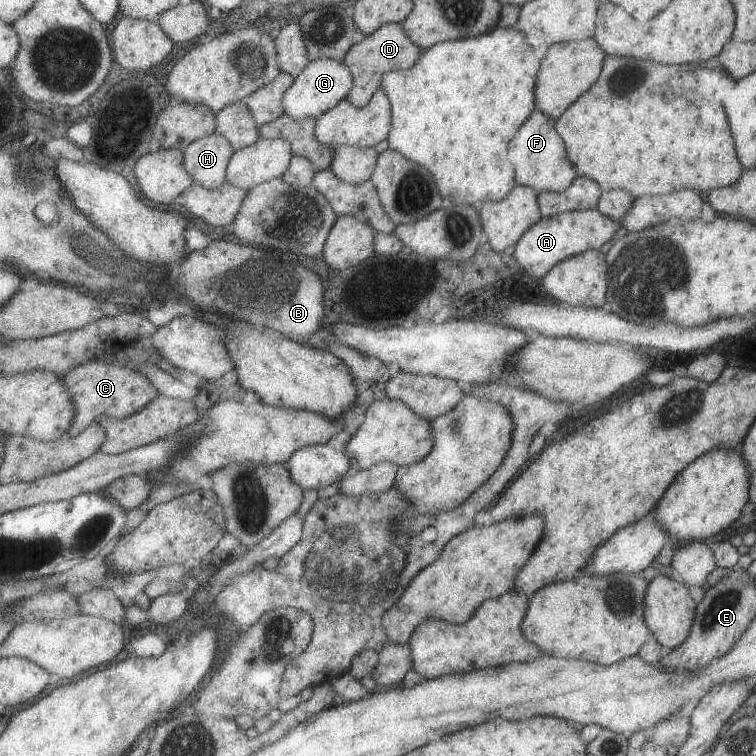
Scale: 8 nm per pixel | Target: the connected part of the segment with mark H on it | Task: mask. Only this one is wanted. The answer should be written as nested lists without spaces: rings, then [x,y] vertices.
[[[217,132],[197,139],[184,150],[185,168],[197,183],[209,190],[221,188],[227,181],[227,170],[236,150]]]

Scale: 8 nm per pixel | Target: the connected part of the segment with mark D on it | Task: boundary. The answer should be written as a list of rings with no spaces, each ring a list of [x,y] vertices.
[[[384,24],[375,34],[366,35],[363,42],[357,43],[349,50],[343,62],[349,66],[355,84],[347,100],[357,108],[367,106],[375,93],[381,88],[385,73],[413,68],[422,57],[423,50],[405,32],[404,24]]]

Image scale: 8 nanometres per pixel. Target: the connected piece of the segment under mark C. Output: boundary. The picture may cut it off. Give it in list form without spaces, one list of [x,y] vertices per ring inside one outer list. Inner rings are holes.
[[[91,360],[83,366],[77,366],[63,378],[63,382],[69,388],[69,394],[75,402],[77,414],[71,424],[69,436],[79,436],[85,429],[88,429],[99,417],[110,416],[123,420],[145,408],[149,402],[153,402],[159,395],[157,388],[151,384],[148,376],[139,371],[121,368],[116,364],[107,364],[98,360]]]

